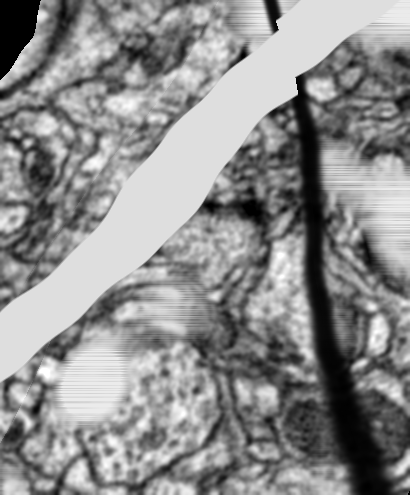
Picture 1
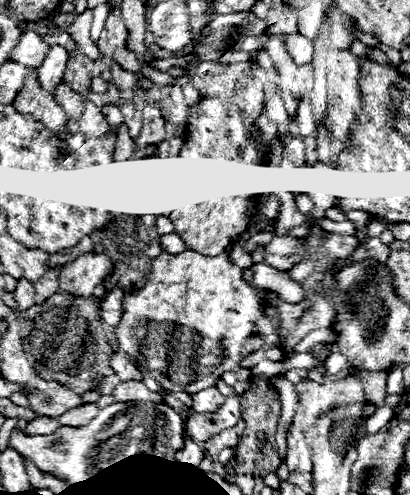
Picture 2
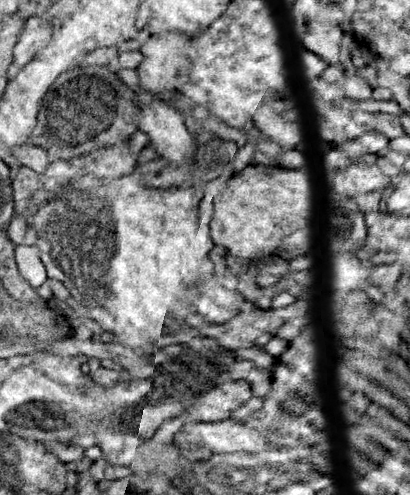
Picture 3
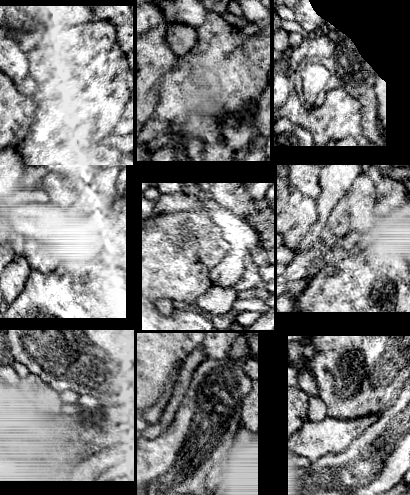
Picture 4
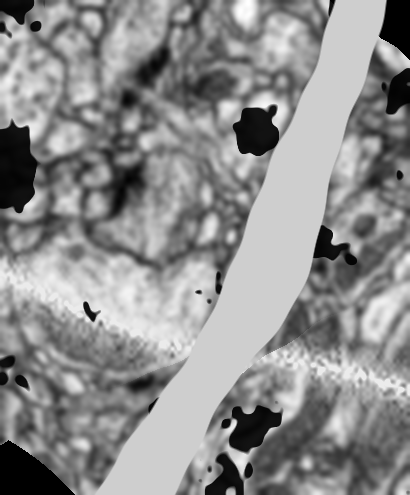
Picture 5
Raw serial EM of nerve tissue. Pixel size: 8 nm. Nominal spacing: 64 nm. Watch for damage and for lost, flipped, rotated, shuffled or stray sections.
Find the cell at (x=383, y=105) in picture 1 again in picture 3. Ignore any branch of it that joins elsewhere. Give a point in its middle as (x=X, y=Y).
(x=97, y=471)

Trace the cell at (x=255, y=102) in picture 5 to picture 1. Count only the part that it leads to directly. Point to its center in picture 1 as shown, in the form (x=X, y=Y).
(x=40, y=123)

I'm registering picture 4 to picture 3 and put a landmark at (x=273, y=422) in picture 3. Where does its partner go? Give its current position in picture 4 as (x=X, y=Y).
(x=341, y=411)

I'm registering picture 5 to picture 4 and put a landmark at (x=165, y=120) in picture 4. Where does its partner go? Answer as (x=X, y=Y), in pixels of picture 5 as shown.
(x=109, y=95)

